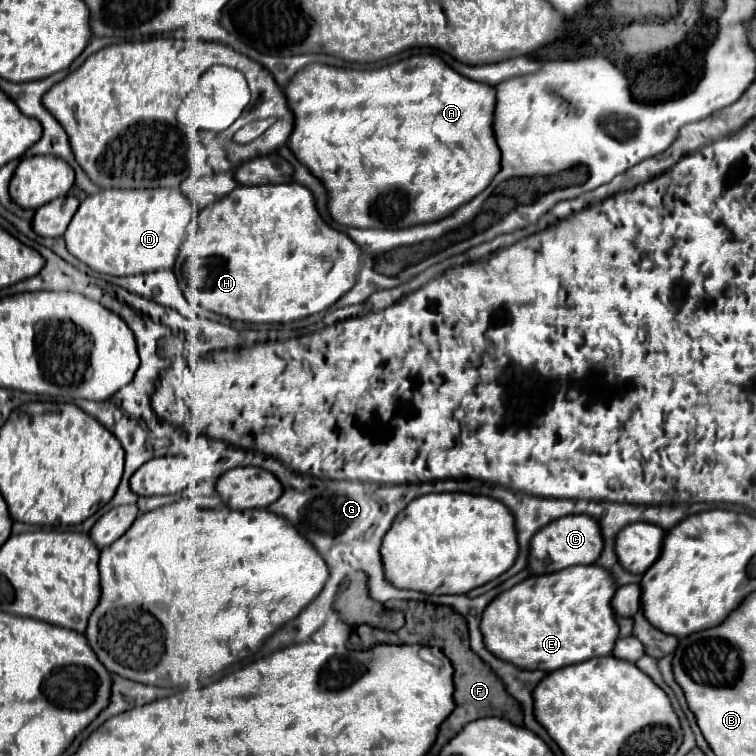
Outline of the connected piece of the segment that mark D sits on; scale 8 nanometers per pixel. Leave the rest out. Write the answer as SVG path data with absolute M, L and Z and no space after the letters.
M107 188L81 202L65 232L67 250L89 268L111 276L171 268L179 254L179 246L183 244L187 226L197 212L195 204L179 188Z

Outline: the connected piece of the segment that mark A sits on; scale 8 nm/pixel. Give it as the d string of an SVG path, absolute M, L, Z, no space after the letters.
M419 54L379 70L351 70L351 68L335 68L327 64L311 64L299 70L295 78L291 78L291 82L285 88L285 96L295 116L295 128L289 138L289 146L299 158L299 162L303 162L325 184L329 192L327 208L337 224L351 226L351 228L407 228L415 224L435 222L453 214L463 204L471 202L479 192L483 192L489 186L489 182L501 170L501 150L495 142L495 132L491 126L493 112L495 112L495 88L457 74L439 56Z

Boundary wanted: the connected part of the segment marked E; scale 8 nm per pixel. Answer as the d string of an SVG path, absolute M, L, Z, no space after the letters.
M596 564L531 576L499 594L485 608L481 620L485 646L495 656L523 670L543 672L553 672L595 656L609 656L619 638L619 626L611 604L615 592L615 578Z

